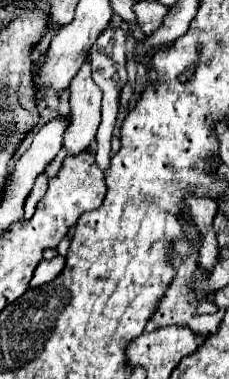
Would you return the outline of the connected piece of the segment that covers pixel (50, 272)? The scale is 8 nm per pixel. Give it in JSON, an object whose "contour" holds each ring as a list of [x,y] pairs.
{"contour":[[[56,255],[50,261],[40,261],[40,265],[36,267],[34,277],[30,281],[30,287],[44,285],[44,283],[50,283],[52,279],[56,279],[56,275],[60,275],[60,271],[64,269],[64,263],[66,263],[66,259],[62,255]]]}

